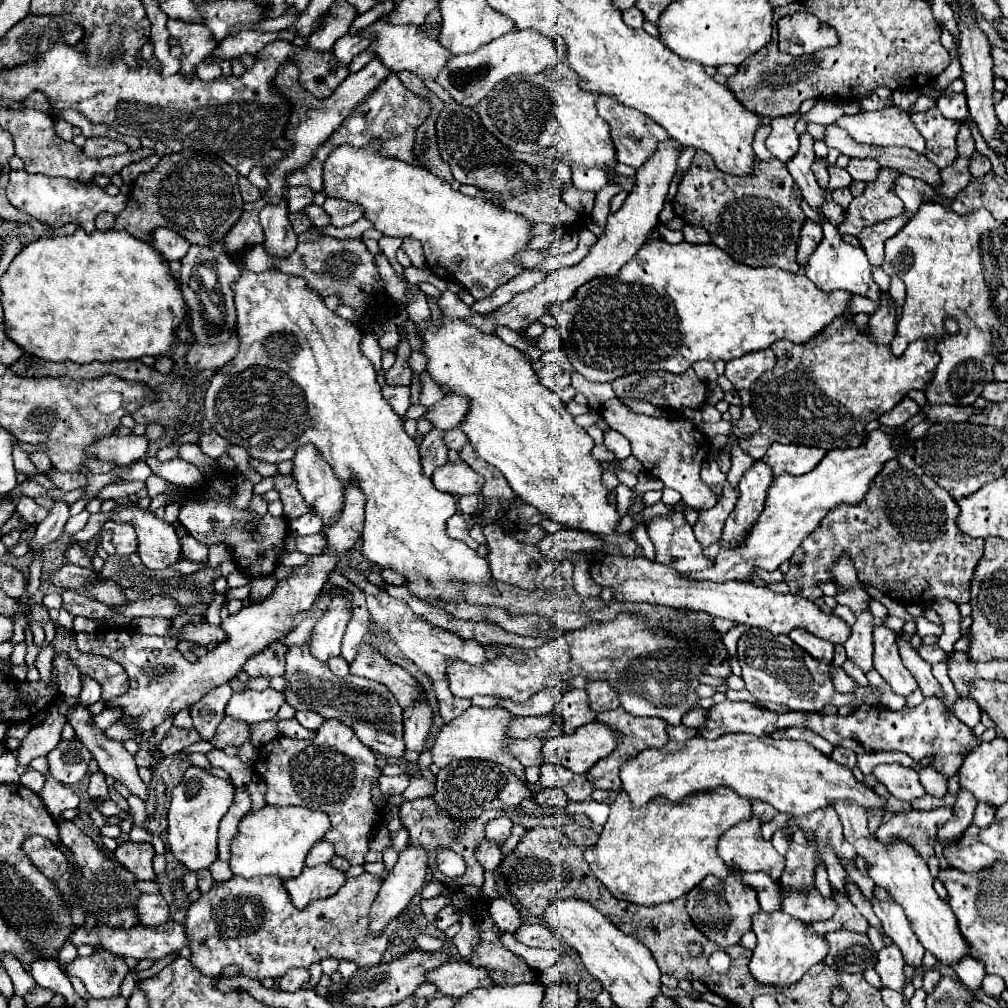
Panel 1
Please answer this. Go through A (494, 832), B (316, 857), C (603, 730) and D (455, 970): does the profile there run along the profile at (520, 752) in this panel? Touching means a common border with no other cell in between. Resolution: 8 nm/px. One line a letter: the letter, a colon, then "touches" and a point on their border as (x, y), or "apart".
A: apart
B: apart
C: touches (542, 753)
D: apart

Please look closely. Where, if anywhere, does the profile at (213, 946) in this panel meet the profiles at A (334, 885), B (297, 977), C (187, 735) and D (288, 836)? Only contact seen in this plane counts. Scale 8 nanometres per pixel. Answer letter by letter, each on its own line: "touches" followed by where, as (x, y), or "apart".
A: touches (310, 902)
B: touches (293, 967)
C: apart
D: touches (259, 875)

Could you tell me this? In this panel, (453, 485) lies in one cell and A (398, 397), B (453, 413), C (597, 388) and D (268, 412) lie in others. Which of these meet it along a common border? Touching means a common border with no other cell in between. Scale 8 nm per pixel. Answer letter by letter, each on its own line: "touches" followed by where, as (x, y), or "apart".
A: apart
B: apart
C: apart
D: touches (441, 490)

